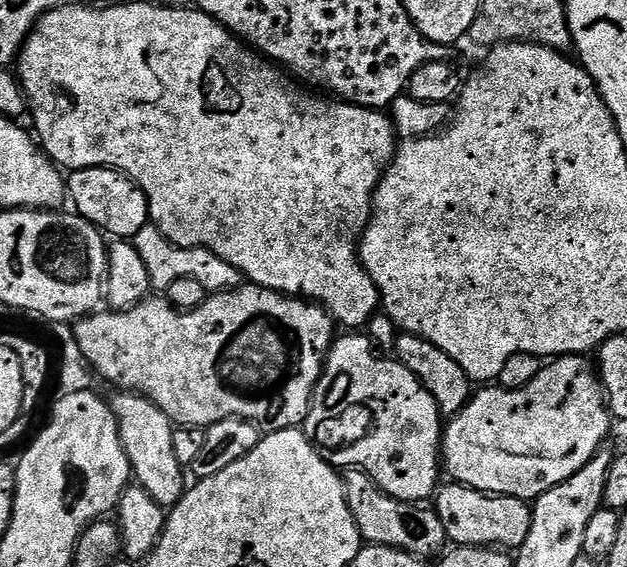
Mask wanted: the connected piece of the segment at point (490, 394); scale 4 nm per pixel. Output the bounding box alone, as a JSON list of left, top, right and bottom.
[441,354,611,500]

